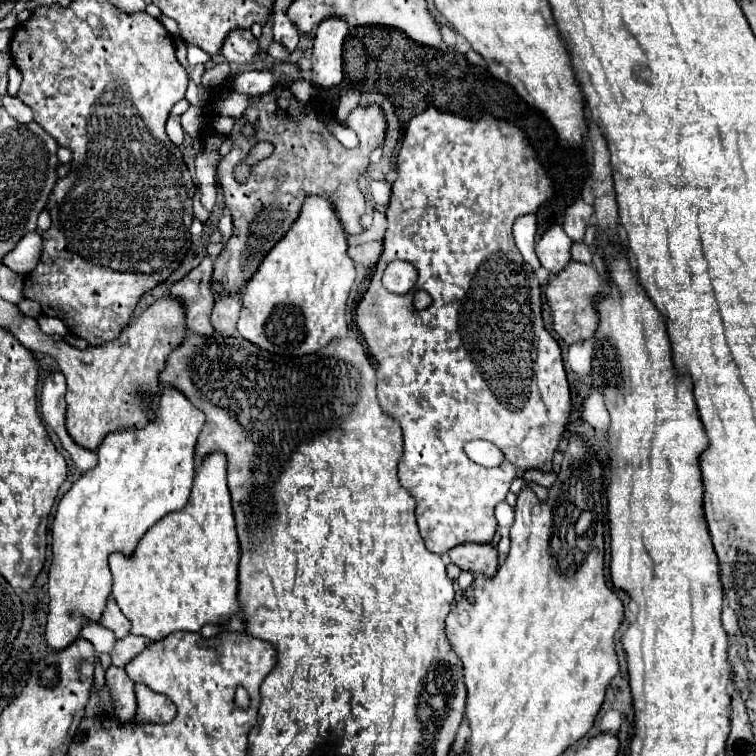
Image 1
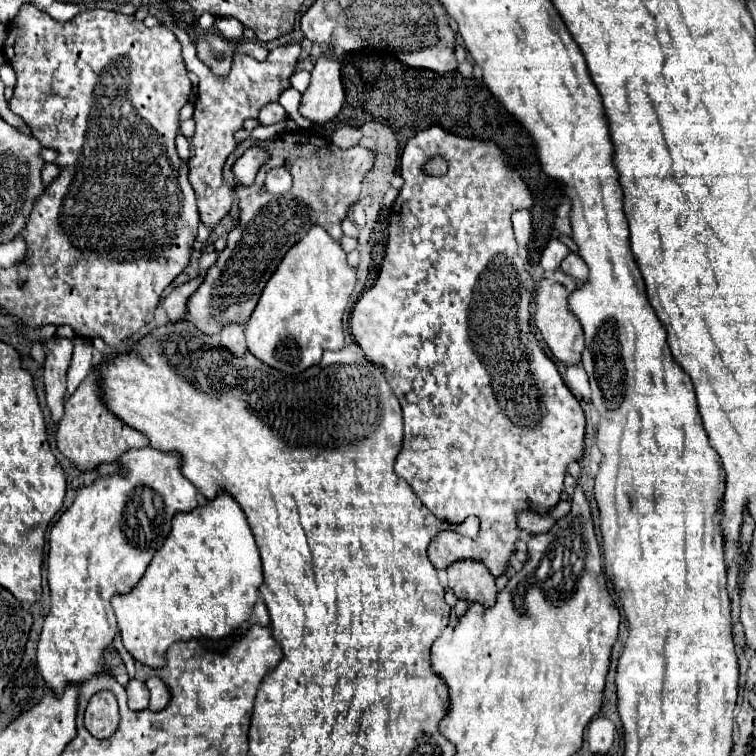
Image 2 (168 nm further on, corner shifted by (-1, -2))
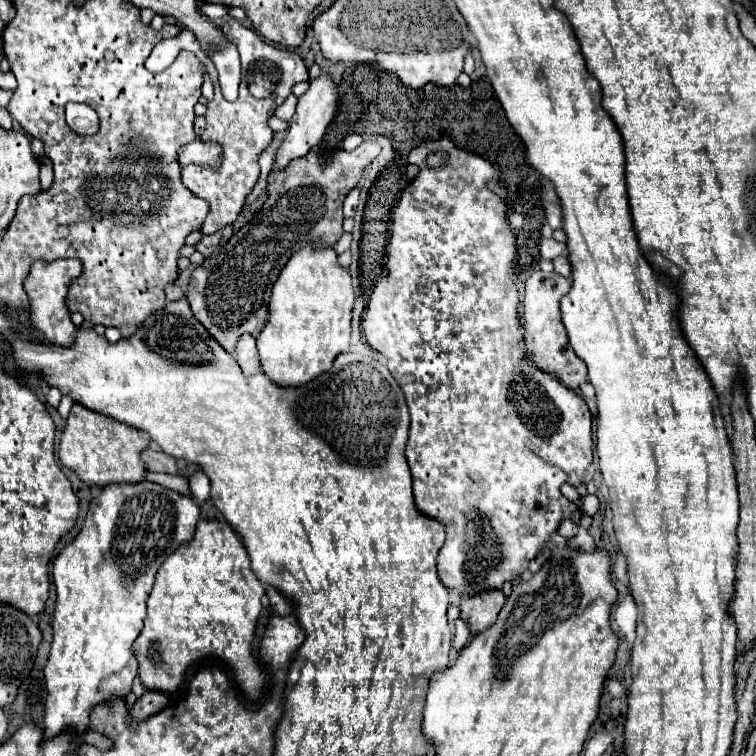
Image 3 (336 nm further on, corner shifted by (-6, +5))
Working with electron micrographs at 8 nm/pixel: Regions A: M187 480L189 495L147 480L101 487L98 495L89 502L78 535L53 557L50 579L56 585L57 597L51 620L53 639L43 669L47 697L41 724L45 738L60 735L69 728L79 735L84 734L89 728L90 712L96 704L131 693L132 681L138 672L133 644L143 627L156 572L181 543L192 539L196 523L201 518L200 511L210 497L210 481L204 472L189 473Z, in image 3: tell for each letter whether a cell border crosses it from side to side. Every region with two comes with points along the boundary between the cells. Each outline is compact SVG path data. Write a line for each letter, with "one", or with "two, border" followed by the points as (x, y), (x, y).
A: one

